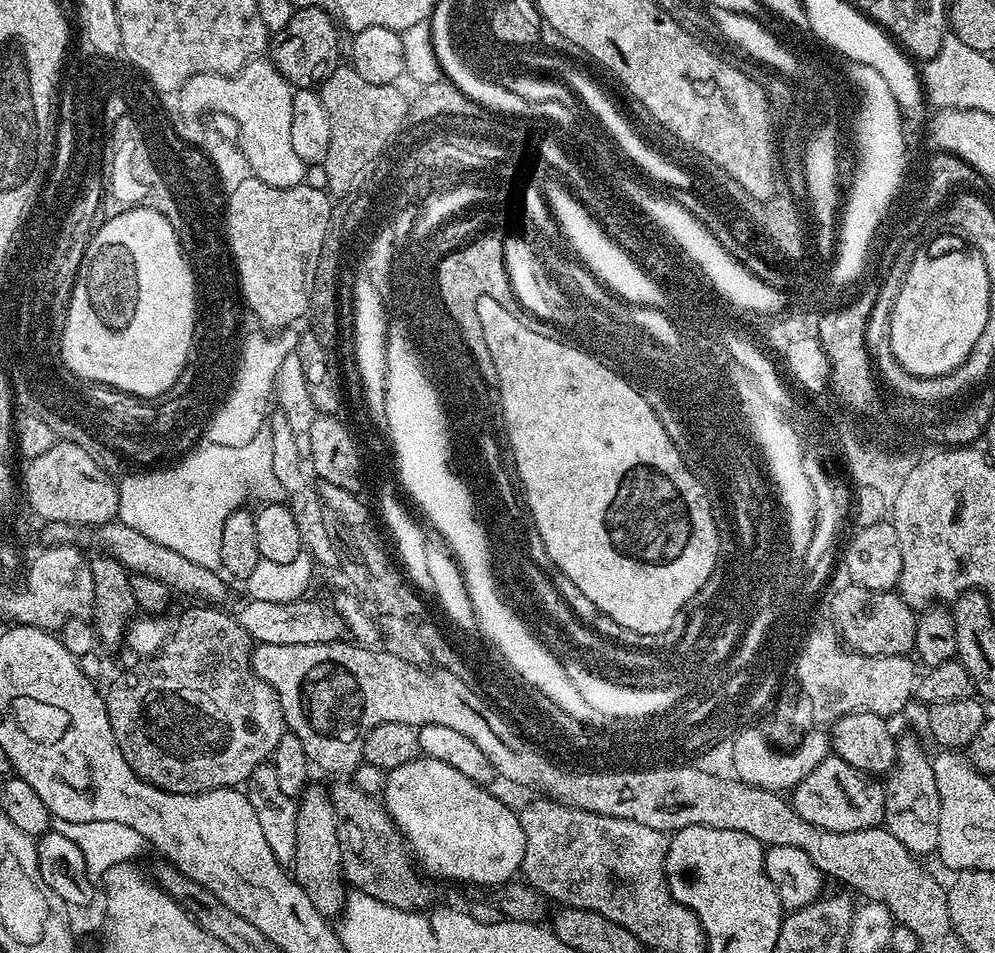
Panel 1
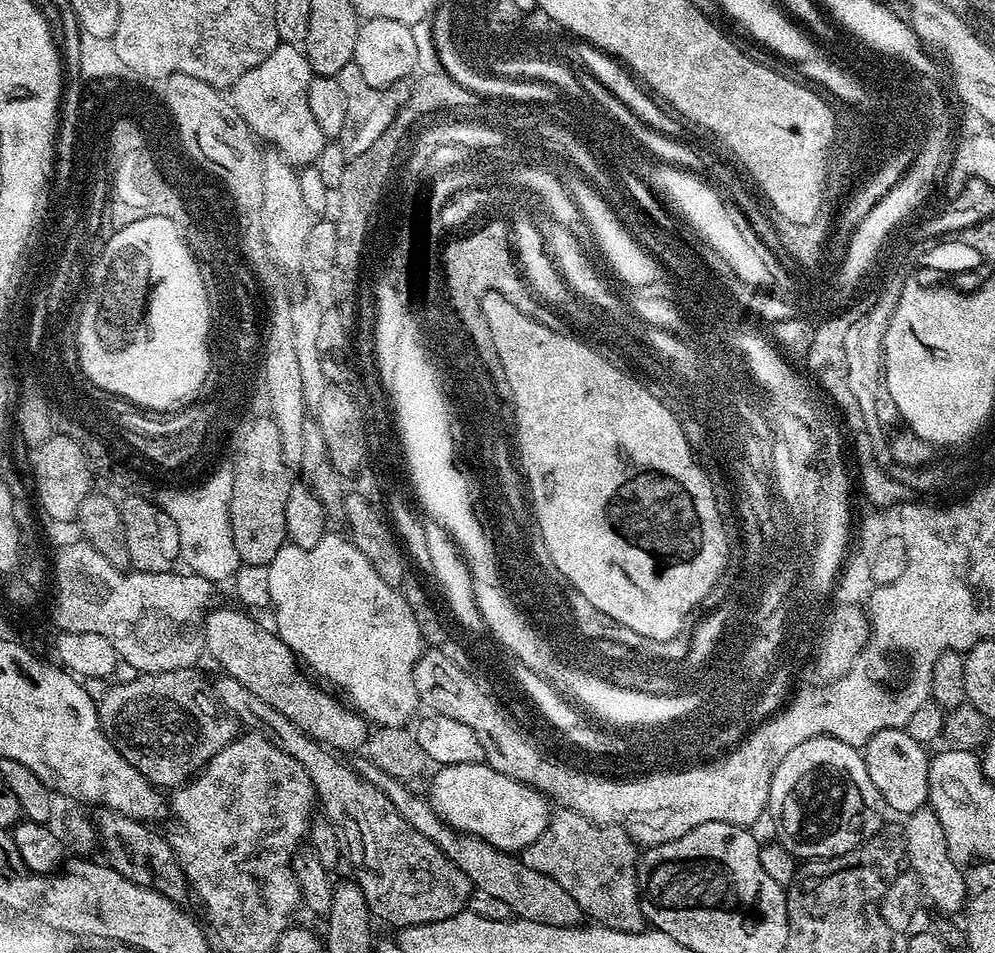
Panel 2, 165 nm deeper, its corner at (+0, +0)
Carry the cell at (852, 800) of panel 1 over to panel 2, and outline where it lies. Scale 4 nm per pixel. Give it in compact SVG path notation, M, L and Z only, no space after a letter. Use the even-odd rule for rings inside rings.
M821 734L799 743L794 750L790 751L790 754L786 754L780 768L774 770L767 811L770 816L772 812L773 818L778 823L792 828L792 836L796 840L788 838L783 841L786 850L790 850L792 856L801 861L829 860L832 856L841 856L860 847L861 844L871 841L877 835L875 832L879 830L880 823L884 820L886 805L878 794L878 786L874 786L874 782L870 782L870 774L866 770L866 762L861 749L850 746L833 736ZM819 784L824 788L840 788L844 784L844 809L836 808L834 801L823 800L818 793L812 792ZM784 788L789 788L792 793L784 796Z

